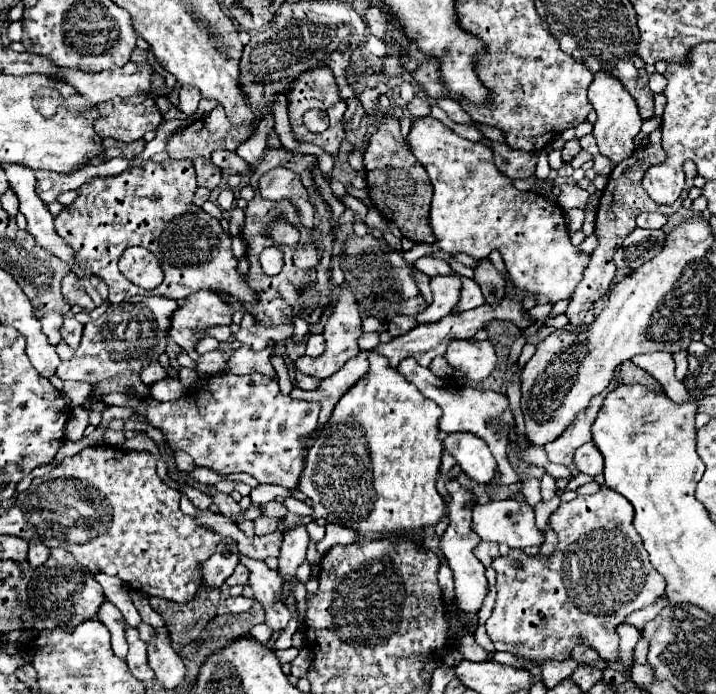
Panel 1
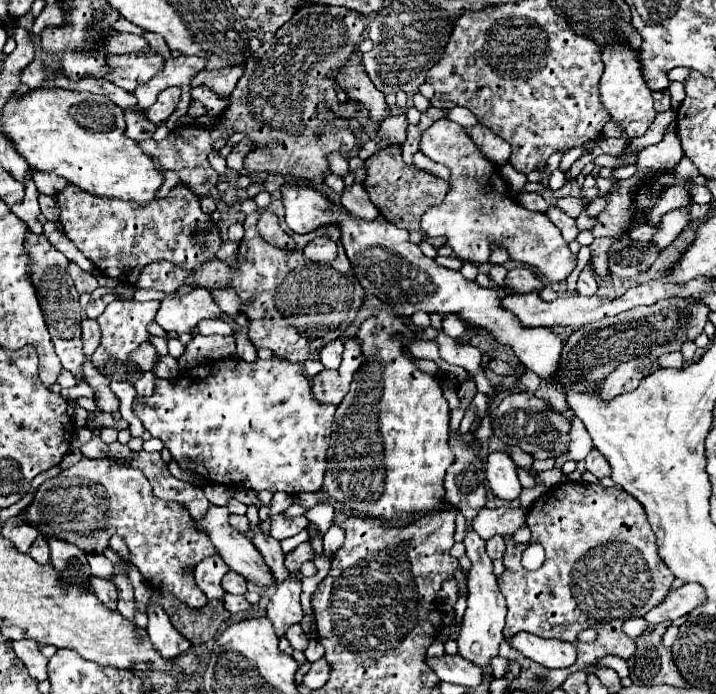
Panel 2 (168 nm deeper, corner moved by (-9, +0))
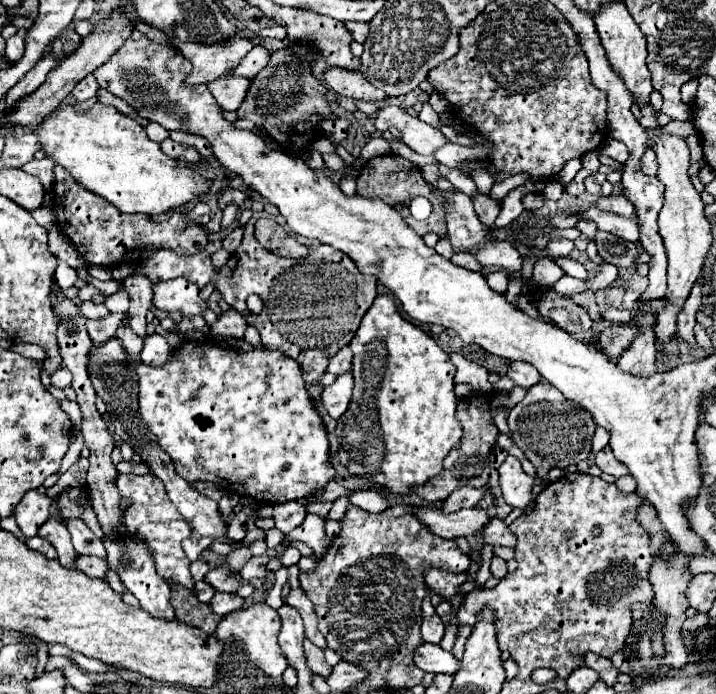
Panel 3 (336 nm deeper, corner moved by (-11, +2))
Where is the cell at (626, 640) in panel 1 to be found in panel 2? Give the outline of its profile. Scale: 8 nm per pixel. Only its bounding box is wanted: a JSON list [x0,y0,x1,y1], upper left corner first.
[624,617,646,637]

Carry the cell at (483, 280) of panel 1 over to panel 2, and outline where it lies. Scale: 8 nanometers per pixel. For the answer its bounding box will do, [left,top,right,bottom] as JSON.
[506,267,546,293]

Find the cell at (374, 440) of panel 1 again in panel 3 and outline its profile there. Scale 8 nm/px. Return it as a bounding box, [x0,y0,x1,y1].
[338,295,462,495]

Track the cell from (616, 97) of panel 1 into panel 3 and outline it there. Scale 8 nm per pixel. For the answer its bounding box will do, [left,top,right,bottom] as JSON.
[594,1,652,103]

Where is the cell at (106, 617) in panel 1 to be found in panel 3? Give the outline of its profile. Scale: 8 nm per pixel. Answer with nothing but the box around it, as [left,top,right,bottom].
[74,557,110,581]

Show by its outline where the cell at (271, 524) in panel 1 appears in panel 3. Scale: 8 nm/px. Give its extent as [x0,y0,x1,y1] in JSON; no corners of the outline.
[274,501,306,533]

